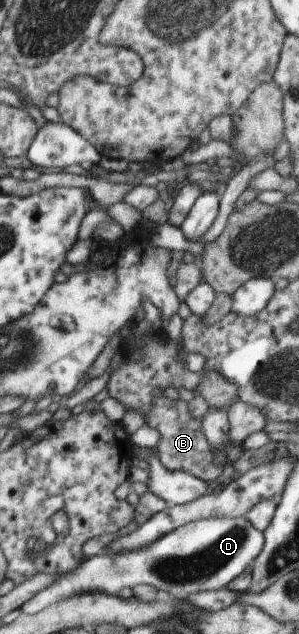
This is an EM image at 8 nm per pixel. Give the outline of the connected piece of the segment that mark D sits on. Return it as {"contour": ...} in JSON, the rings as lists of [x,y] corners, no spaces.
{"contour":[[[245,517],[193,521],[176,528],[148,547],[111,557],[104,552],[85,558],[73,571],[59,576],[55,584],[35,594],[20,609],[22,614],[31,616],[53,603],[87,591],[118,596],[121,588],[132,589],[137,585],[151,585],[157,590],[166,590],[178,599],[187,599],[195,593],[219,590],[233,583],[245,569],[250,568],[263,547],[264,533]]]}

